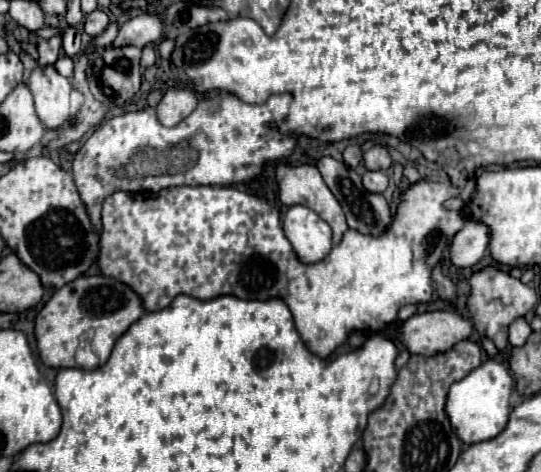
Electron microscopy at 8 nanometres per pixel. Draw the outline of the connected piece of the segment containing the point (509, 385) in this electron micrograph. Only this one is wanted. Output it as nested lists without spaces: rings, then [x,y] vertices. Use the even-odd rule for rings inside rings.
[[[493,358],[479,364],[463,380],[453,382],[447,394],[445,414],[449,416],[449,422],[455,434],[461,438],[461,442],[475,444],[475,442],[491,440],[505,428],[507,416],[509,416],[511,390],[513,390],[513,378],[509,370]]]

